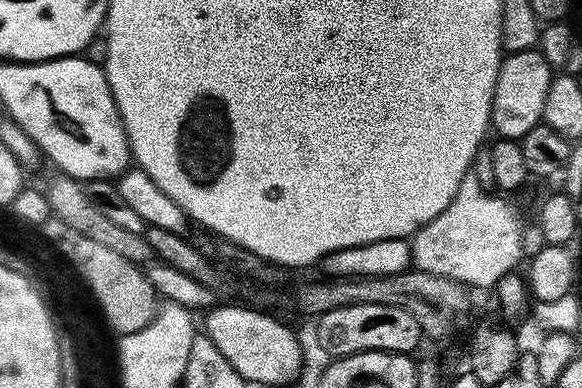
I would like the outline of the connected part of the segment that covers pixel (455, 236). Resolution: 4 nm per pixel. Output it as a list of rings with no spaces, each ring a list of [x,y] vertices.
[[[473,171],[466,173],[464,179],[460,179],[460,187],[456,187],[456,195],[452,195],[452,203],[448,203],[448,207],[444,207],[444,211],[440,211],[440,215],[436,215],[436,219],[432,219],[423,229],[419,229],[417,233],[413,234],[410,241],[413,268],[420,273],[447,277],[458,282],[459,285],[467,287],[479,285],[480,288],[488,288],[488,290],[494,287],[502,276],[515,272],[519,268],[518,261],[523,260],[522,230],[524,221],[518,218],[517,207],[509,205],[506,202],[509,200],[505,196],[493,197],[494,195],[493,192],[483,187]]]

